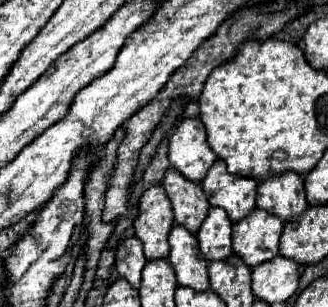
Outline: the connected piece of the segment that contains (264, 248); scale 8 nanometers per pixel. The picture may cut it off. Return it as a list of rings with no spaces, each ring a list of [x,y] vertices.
[[[255,208],[251,212],[251,216],[247,216],[247,220],[241,220],[239,224],[233,224],[233,250],[237,256],[243,258],[243,262],[251,268],[273,260],[279,254],[279,236],[283,232],[283,222],[259,208]]]

